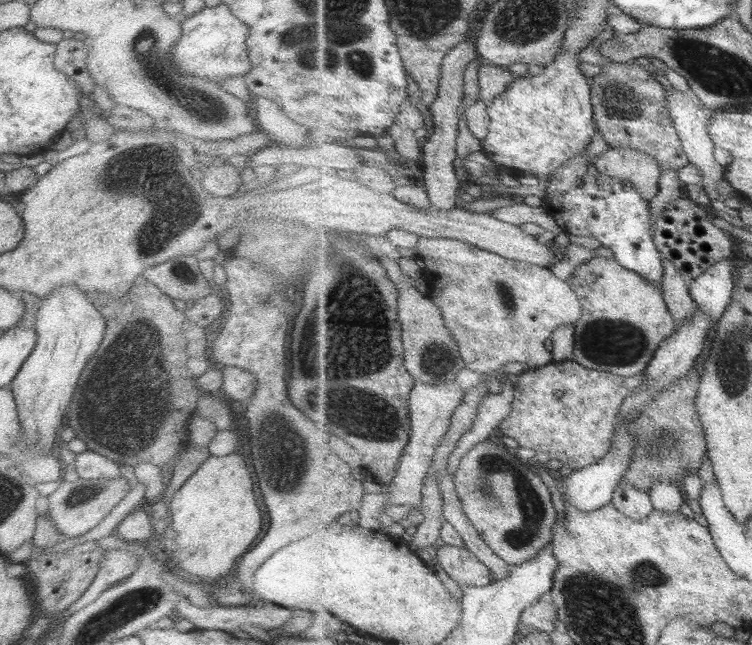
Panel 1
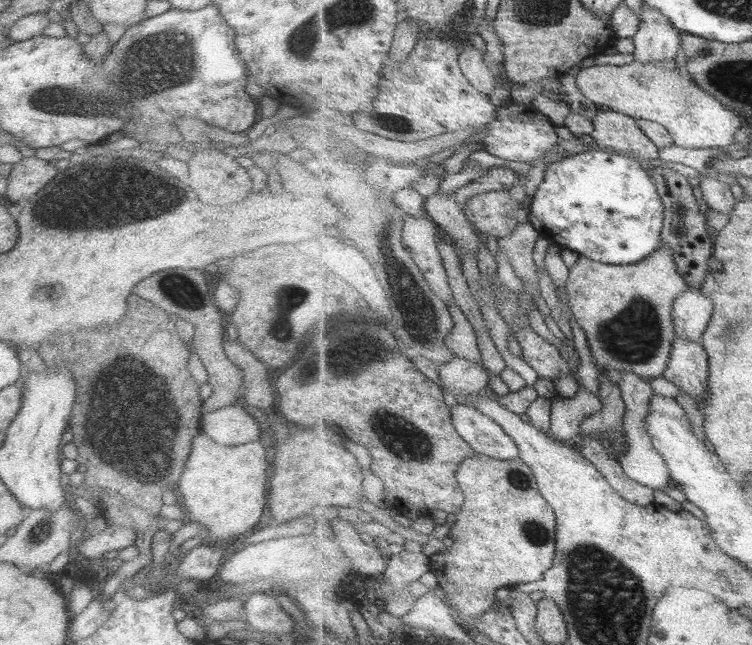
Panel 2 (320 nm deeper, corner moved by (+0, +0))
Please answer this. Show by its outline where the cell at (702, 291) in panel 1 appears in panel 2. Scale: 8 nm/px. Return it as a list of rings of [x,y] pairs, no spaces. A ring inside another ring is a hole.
[[[690,287],[674,302],[672,310],[676,336],[693,342],[701,342],[709,323],[712,322],[714,306],[700,289]]]

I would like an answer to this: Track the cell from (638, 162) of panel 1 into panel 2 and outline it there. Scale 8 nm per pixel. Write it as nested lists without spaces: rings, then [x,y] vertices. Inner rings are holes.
[[[601,107],[592,118],[595,130],[590,140],[595,145],[613,148],[639,162],[659,158],[660,148],[643,132],[638,119]]]

